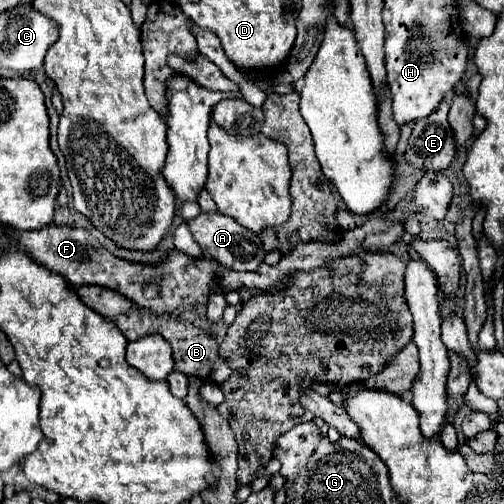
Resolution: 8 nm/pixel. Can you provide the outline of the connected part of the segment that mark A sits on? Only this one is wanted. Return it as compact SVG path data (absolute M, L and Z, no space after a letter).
M202 212L198 218L188 220L188 228L190 228L190 232L194 234L196 242L200 244L204 256L206 256L206 258L210 256L212 260L216 260L218 264L222 264L222 266L226 266L226 268L242 270L242 272L252 272L252 270L256 270L256 268L262 264L262 260L264 260L264 254L266 254L266 252L264 252L264 246L262 246L260 236L258 236L258 234L254 236L254 232L242 228L234 218L222 216L222 214L218 214L218 212L210 212L210 214Z

